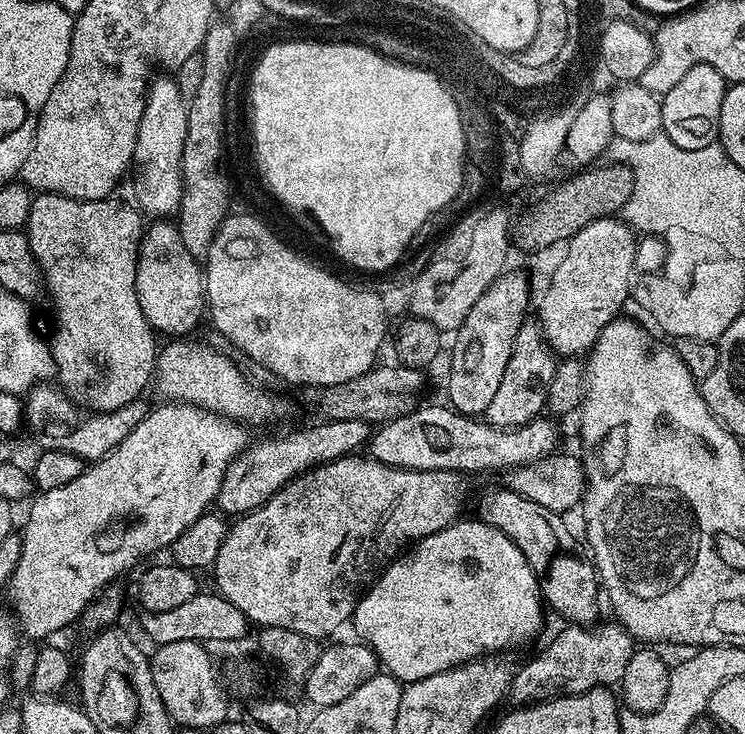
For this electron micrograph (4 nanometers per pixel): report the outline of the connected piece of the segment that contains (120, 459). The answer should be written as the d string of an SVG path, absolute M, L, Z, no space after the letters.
M160 402L153 412L152 409L145 411L142 422L138 422L138 426L134 426L134 430L130 430L130 434L126 434L126 438L122 438L122 442L110 454L106 454L101 460L89 463L84 472L78 474L78 478L74 478L72 482L66 482L66 486L58 486L58 490L40 492L37 500L28 508L28 521L24 524L24 532L22 531L22 554L18 558L18 566L10 581L12 608L16 611L15 619L18 621L23 635L25 632L28 636L44 638L54 630L75 625L81 619L85 608L102 589L108 586L106 584L110 580L115 576L122 575L123 572L130 571L143 556L148 556L151 552L160 552L163 548L165 551L171 546L187 527L194 525L201 515L213 507L216 494L222 484L222 478L226 474L230 462L250 443L247 431L249 432L249 429L243 423L229 420L227 416L219 416L217 412L206 410L199 404Z

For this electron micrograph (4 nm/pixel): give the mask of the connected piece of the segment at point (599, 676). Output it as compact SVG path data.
M618 622L591 626L564 626L564 629L537 654L533 660L515 669L510 700L516 706L527 706L541 700L573 692L588 692L591 688L619 685L634 651L634 641Z

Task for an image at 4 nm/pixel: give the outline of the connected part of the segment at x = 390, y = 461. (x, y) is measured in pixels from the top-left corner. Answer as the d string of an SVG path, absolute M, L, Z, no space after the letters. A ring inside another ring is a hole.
M441 404L417 406L405 416L381 423L370 437L371 459L395 468L469 474L492 472L495 468L511 470L557 451L556 428L551 419L537 418L517 428L495 428L483 419L464 416L455 408Z

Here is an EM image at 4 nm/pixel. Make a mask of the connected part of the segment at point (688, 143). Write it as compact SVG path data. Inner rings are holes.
M695 64L673 86L669 92L663 93L660 100L661 122L663 135L674 142L674 146L682 146L686 150L704 148L713 139L718 128L720 107L726 81L714 66L709 64Z

